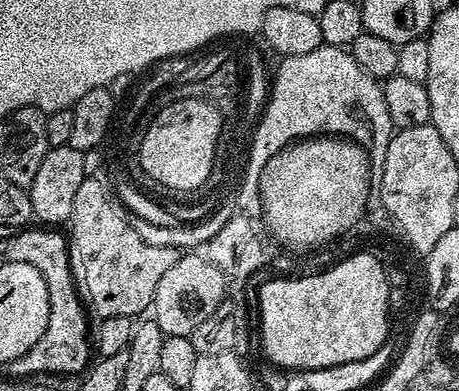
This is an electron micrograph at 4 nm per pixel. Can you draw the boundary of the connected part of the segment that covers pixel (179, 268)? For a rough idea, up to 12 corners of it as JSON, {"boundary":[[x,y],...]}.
{"boundary":[[184,253],[158,280],[150,318],[191,336],[226,294],[226,276]]}

